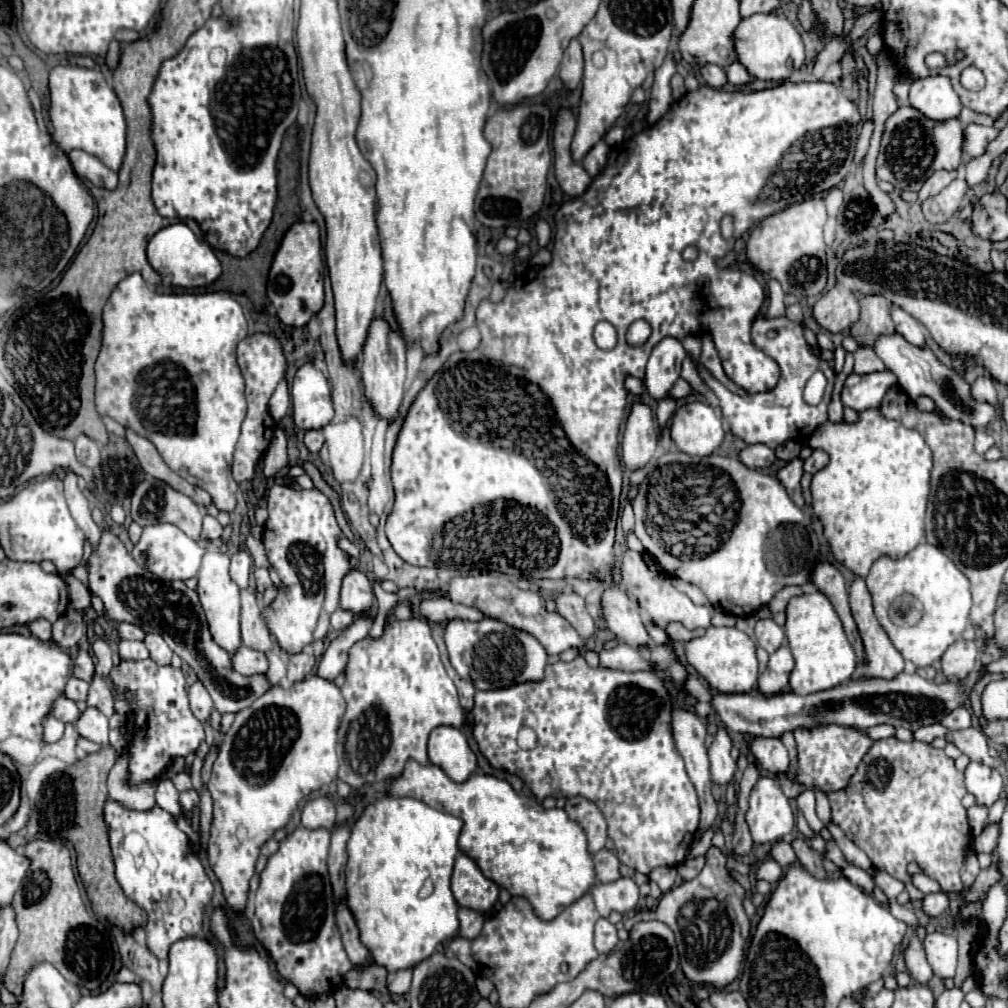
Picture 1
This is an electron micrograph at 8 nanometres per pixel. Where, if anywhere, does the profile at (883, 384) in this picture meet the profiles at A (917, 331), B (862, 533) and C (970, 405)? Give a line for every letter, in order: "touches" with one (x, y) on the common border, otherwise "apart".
A: apart
B: touches (868, 409)
C: touches (894, 375)

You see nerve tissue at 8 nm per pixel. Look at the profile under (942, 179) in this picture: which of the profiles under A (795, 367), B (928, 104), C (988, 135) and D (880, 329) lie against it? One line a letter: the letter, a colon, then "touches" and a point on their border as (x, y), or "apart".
A: apart
B: apart
C: apart
D: apart

